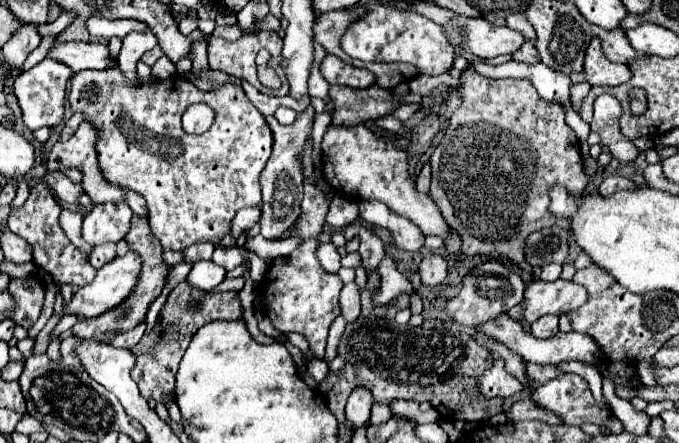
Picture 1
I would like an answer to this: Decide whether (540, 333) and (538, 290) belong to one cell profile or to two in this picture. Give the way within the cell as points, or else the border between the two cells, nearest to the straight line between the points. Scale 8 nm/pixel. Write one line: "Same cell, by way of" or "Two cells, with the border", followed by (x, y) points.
Two cells, with the border (530, 324), (534, 323), (535, 321), (537, 321), (537, 319), (540, 319), (545, 315), (553, 314), (559, 316)

